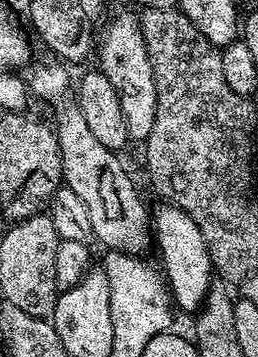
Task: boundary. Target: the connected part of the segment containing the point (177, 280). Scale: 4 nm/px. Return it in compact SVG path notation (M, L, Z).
M169 202L159 205L158 209L153 209L152 220L156 225L156 248L158 244L158 252L162 255L161 271L173 301L176 304L178 302L184 311L190 314L197 313L206 301L206 294L210 291L212 283L212 265L204 234L200 234L200 226L196 226L196 222L192 222L192 218L184 214L184 210Z

